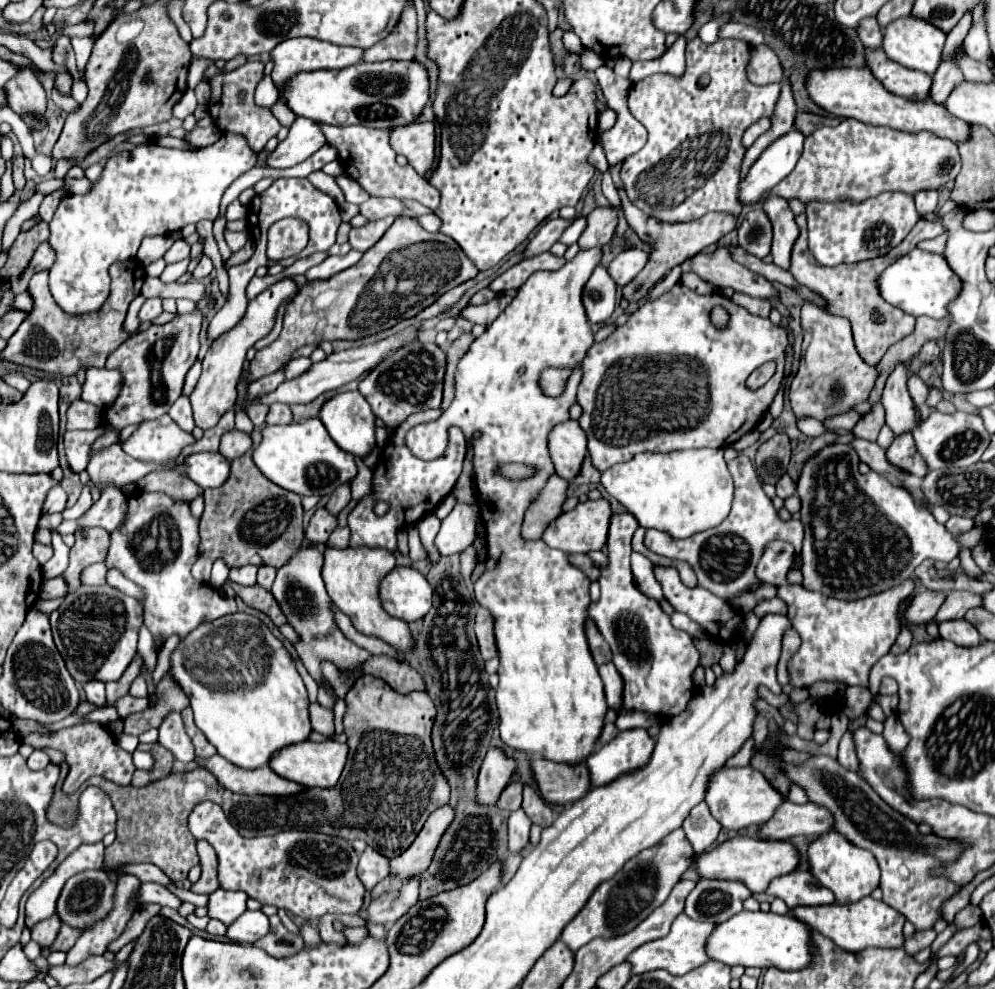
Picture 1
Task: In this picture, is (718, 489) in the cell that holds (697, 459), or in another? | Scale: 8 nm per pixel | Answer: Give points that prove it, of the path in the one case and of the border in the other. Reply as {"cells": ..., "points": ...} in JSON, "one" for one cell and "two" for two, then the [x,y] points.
{"cells":"one","points":[[701,475]]}

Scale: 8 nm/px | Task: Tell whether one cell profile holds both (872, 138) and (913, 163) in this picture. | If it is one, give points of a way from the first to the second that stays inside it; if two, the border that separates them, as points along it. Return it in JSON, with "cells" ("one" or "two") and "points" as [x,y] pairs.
{"cells":"one","points":[[913,161]]}

